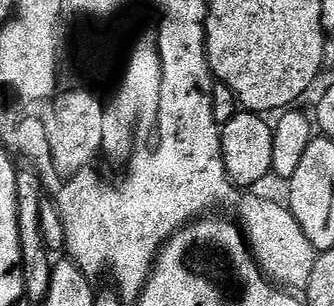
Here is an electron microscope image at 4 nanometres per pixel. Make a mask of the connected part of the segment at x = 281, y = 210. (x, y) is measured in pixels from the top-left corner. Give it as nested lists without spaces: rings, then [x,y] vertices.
[[[256,193],[245,194],[248,196],[240,203],[238,223],[244,238],[252,248],[252,254],[256,256],[256,262],[273,283],[287,285],[292,289],[303,288],[316,264],[318,253],[314,245],[310,245],[306,233],[302,233],[302,225],[294,221],[292,212],[283,202],[275,203],[272,199],[259,199],[252,194]]]

